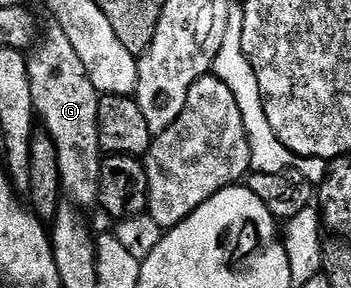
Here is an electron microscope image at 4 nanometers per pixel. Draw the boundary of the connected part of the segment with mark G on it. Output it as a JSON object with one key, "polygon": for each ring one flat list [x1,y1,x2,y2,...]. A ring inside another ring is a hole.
{"polygon":[[56,26,36,42,27,59,27,75,33,110,49,134,58,157,62,196,79,209,95,207,103,150,99,137,100,94,88,79,81,58,64,31]]}

